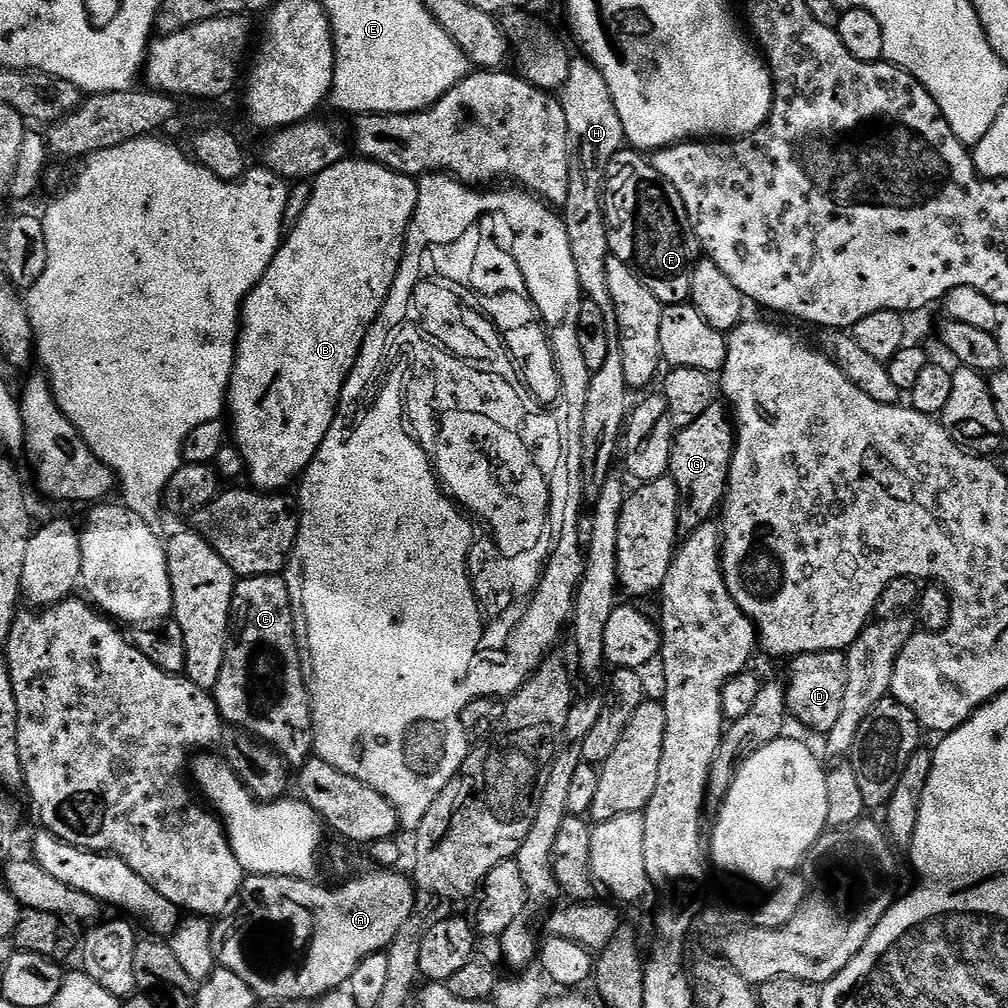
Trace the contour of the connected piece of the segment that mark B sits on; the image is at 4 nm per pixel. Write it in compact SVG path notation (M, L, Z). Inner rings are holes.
M345 158L330 170L322 170L315 180L311 181L312 193L302 218L298 218L298 226L293 232L283 237L280 249L274 254L266 274L250 290L250 294L244 300L244 307L240 310L240 337L236 340L236 361L228 387L227 411L232 412L230 421L230 436L234 441L234 447L240 451L244 459L244 470L247 479L253 489L279 493L287 484L295 485L310 466L314 454L318 454L318 446L330 434L330 426L336 417L336 411L340 405L340 395L346 386L346 378L350 370L354 370L354 362L358 362L358 354L362 350L362 342L370 330L370 326L378 318L386 298L390 294L390 286L394 286L394 278L398 274L398 266L404 257L404 239L408 237L408 227L414 214L414 206L417 202L417 181L411 176L400 176L392 172L386 166L376 164L372 160L363 158Z

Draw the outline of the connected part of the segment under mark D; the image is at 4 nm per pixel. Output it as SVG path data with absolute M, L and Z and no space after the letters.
M843 651L802 653L791 657L786 679L788 693L788 711L791 719L800 724L805 724L812 732L826 734L834 730L834 722L838 722L838 713L842 711L842 694L846 694L846 655Z

